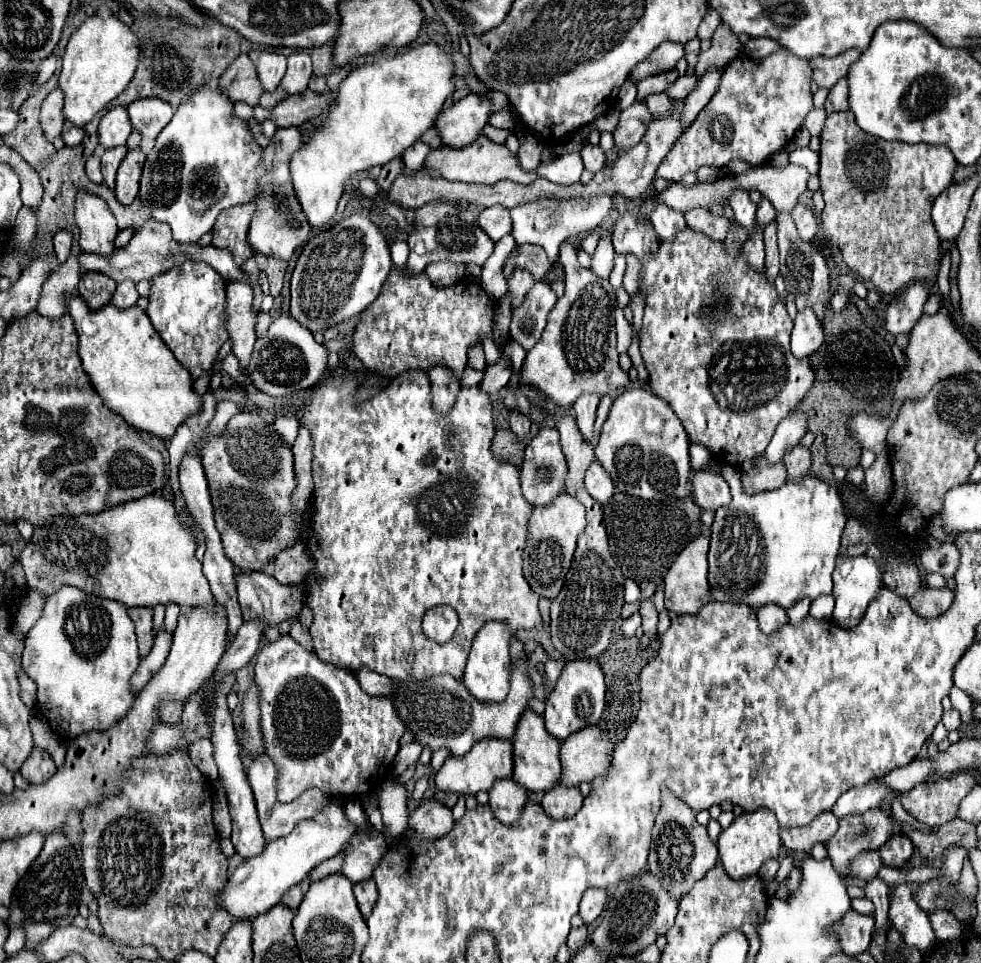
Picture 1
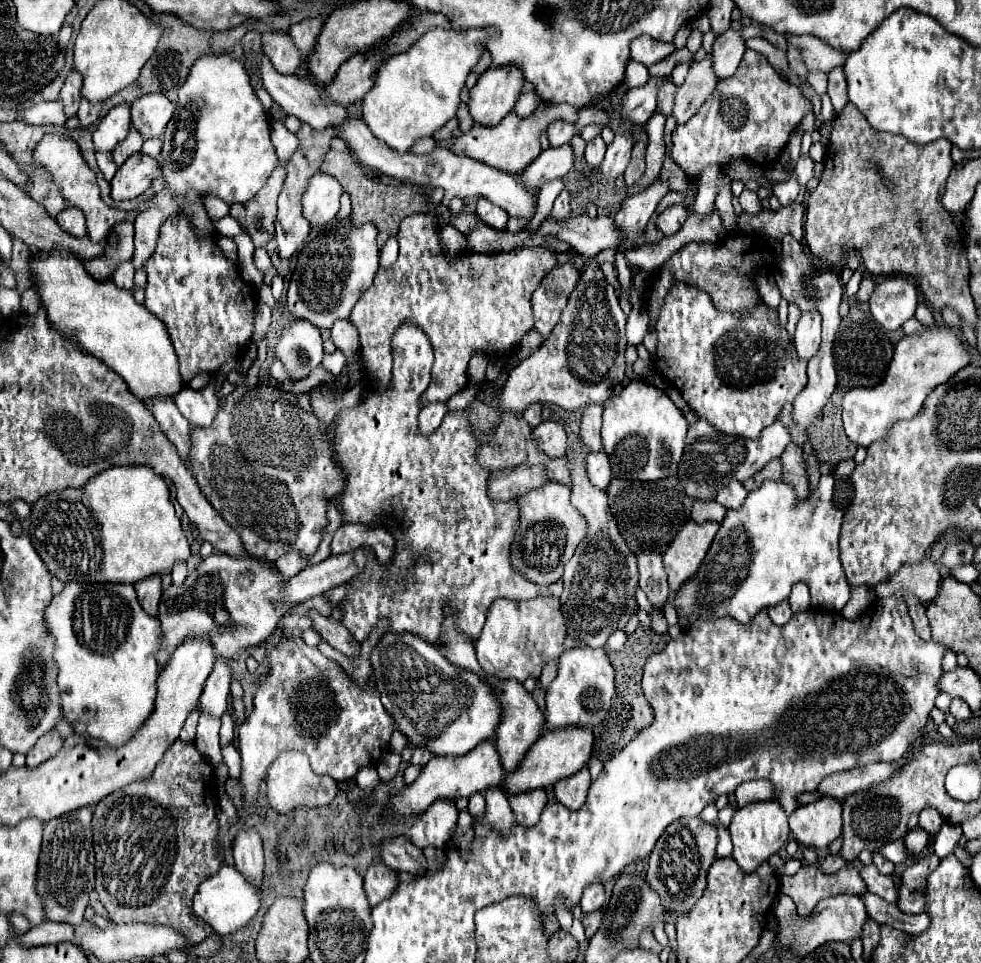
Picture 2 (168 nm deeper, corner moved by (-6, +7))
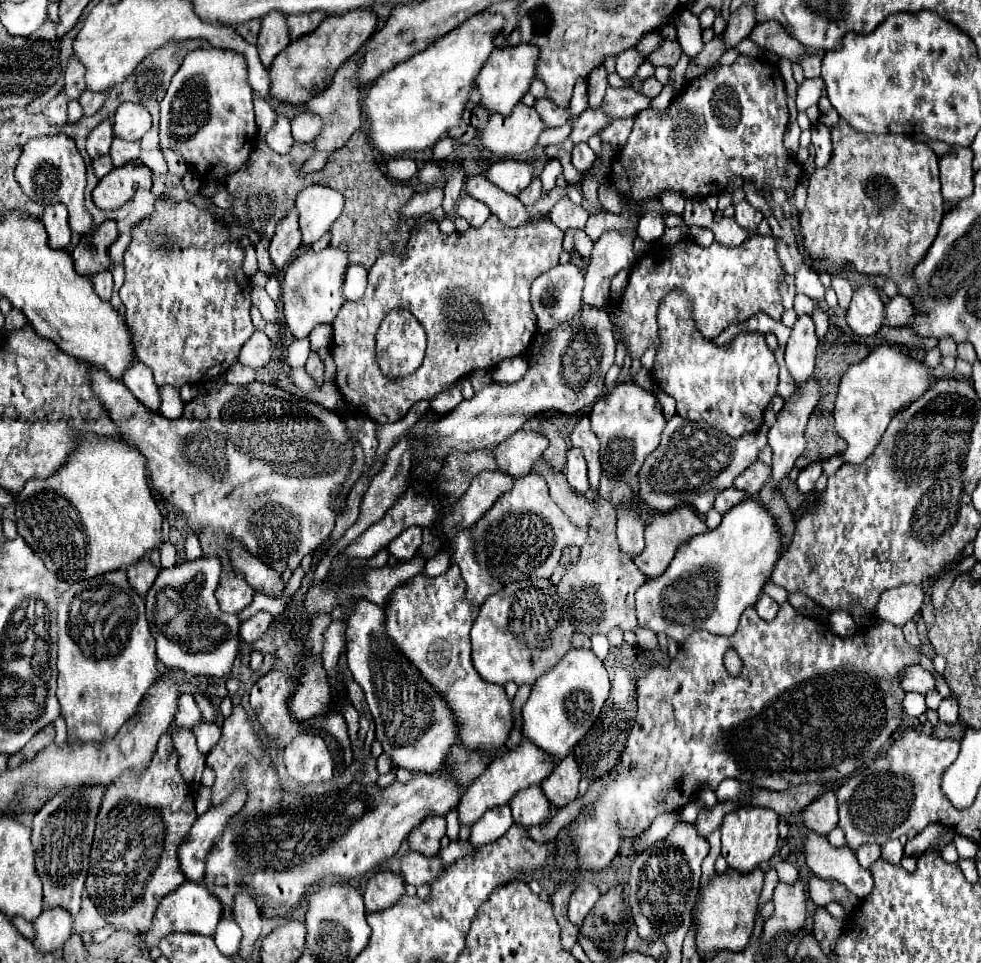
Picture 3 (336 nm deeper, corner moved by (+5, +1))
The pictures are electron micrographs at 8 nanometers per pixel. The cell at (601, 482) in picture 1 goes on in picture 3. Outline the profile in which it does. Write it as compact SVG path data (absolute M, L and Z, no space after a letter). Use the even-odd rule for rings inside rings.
M570 448L566 452L566 478L568 484L576 490L576 492L586 492L588 490L588 474L586 474L586 462L584 462L584 454L580 448Z

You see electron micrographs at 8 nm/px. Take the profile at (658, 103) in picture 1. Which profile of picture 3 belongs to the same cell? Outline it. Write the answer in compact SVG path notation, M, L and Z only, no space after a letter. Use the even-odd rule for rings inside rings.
M654 76L646 78L646 80L634 80L634 86L636 86L636 90L640 90L648 98L656 98L662 90L662 84Z

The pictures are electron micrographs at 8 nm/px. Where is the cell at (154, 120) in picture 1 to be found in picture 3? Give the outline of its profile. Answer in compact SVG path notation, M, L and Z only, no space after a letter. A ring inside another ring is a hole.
M124 102L114 116L114 136L122 140L140 140L152 126L150 112L134 102Z

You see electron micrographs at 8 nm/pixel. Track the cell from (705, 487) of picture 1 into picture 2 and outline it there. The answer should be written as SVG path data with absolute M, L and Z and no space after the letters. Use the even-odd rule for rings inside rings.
M729 482L727 486L723 486L719 492L717 492L717 496L715 496L715 500L719 502L719 504L723 504L725 508L739 508L741 504L743 504L743 500L747 498L747 490L743 488L743 484L741 482Z

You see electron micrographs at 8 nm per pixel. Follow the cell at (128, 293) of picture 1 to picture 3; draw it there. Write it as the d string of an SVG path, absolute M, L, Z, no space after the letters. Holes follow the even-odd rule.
M106 270L106 272L100 272L100 274L92 276L92 286L94 286L94 292L102 300L110 300L110 294L112 294L112 274Z

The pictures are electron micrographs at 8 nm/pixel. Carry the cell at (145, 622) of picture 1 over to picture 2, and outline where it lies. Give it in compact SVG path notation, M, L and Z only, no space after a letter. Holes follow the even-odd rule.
M149 576L135 584L135 592L139 598L139 604L149 616L157 616L157 604L161 598L161 578L159 576Z

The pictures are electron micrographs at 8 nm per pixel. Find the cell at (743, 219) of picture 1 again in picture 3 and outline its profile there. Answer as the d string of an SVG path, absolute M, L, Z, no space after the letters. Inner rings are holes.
M744 200L744 202L740 202L740 204L736 206L734 218L736 218L736 222L738 222L744 230L754 232L754 230L758 228L758 224L762 222L762 212L756 210L754 206L750 206L750 204Z

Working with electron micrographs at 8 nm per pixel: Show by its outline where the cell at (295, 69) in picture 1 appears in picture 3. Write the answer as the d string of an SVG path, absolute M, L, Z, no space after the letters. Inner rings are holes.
M312 12L312 14L292 14L292 18L288 18L288 28L290 28L290 36L304 36L308 32L312 32L314 28L318 28L318 24L326 18L328 14L320 14L320 12Z

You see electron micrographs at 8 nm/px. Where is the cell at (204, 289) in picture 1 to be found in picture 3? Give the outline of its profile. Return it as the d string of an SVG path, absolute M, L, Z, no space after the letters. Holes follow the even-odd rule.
M160 196L152 214L132 228L132 240L124 252L124 284L120 288L126 306L126 324L132 332L136 358L146 364L158 386L200 384L228 370L244 342L254 334L250 320L250 278L242 270L244 250L232 240L226 224L210 210L202 210L190 200L174 202Z

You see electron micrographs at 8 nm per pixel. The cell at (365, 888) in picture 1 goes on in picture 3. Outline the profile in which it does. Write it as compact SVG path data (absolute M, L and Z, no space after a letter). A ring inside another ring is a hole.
M378 872L370 878L364 890L364 904L368 912L380 912L394 906L404 896L404 880L396 872Z

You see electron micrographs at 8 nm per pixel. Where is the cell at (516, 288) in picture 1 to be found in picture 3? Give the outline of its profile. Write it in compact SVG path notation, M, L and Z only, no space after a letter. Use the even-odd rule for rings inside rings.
M490 214L484 226L468 228L464 234L454 232L450 236L442 234L434 220L426 222L416 234L410 234L404 258L398 258L396 254L380 256L368 270L368 288L364 296L358 302L346 302L336 320L332 322L332 358L338 368L336 386L340 388L346 402L350 402L352 406L364 406L368 418L380 424L396 422L406 416L412 404L416 404L418 400L434 398L440 390L456 384L458 378L470 374L472 370L492 368L506 358L524 354L532 342L532 336L536 334L536 314L530 304L530 286L534 278L558 264L562 252L562 238L564 232L550 220L510 228L504 226L496 218L496 214ZM448 296L452 324L448 322ZM392 308L410 310L422 324L428 338L424 362L412 376L404 380L386 380L376 362L376 332L382 318Z

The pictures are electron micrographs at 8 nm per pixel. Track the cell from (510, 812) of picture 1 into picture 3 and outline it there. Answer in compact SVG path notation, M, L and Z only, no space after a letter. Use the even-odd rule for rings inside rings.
M540 786L520 790L512 798L510 808L512 808L514 822L522 826L542 826L548 822L550 816L550 802Z

